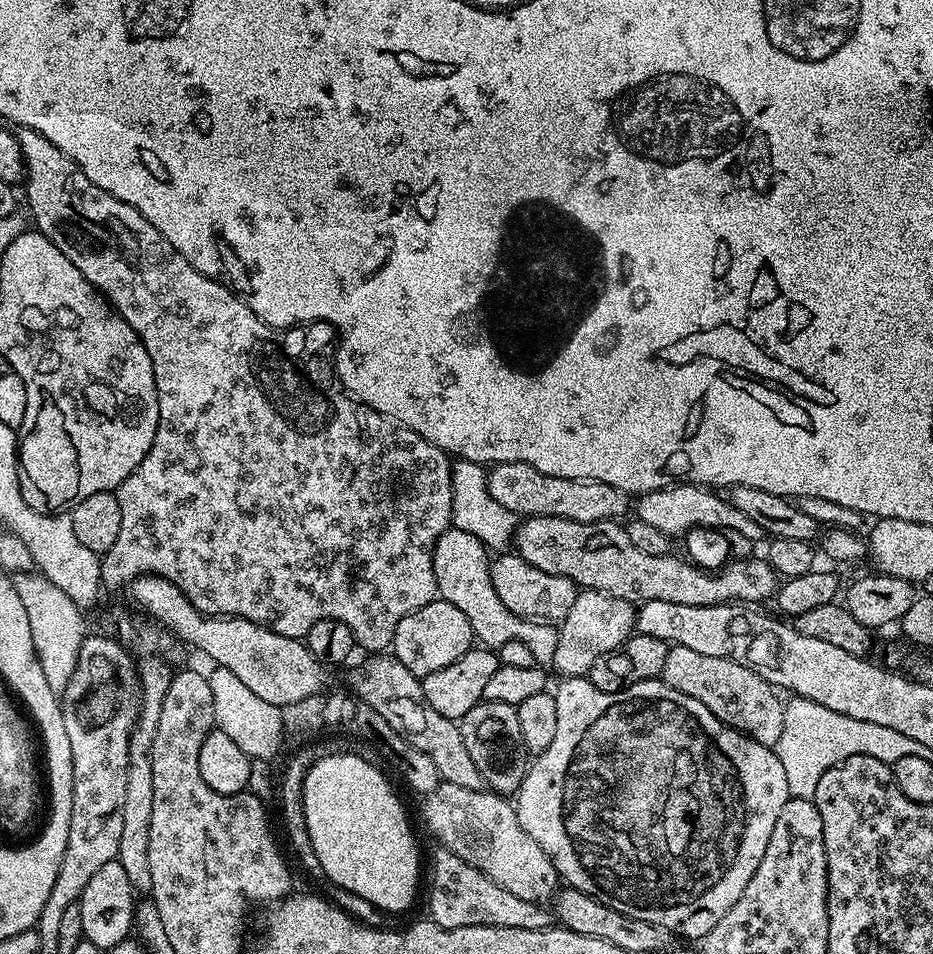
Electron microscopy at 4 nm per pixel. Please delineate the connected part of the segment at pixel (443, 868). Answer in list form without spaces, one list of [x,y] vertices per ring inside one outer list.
[[[440,850],[432,864],[432,893],[428,896],[431,923],[437,928],[465,928],[484,924],[486,927],[540,928],[545,923],[541,905],[533,900],[510,894],[482,870],[470,866],[458,854]]]

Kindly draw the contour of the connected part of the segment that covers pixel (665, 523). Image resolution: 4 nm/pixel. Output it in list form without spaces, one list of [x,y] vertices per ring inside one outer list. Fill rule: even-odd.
[[[676,482],[671,486],[643,493],[637,500],[640,501],[637,504],[635,501],[634,504],[635,519],[646,522],[649,526],[662,530],[662,534],[673,538],[683,537],[693,528],[706,528],[719,530],[725,534],[745,536],[749,542],[756,542],[756,539],[761,539],[762,536],[759,526],[750,522],[750,518],[746,518],[746,514],[742,514],[742,510],[734,510],[734,506],[725,502],[723,495],[717,494],[707,486]]]

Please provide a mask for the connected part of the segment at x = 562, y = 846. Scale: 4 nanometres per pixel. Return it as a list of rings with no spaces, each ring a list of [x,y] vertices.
[[[553,743],[548,749],[539,753],[529,765],[529,770],[524,776],[523,785],[516,793],[516,816],[520,825],[530,838],[542,846],[544,853],[551,859],[551,864],[559,879],[570,888],[580,888],[582,874],[579,870],[580,863],[577,858],[577,850],[573,846],[573,840],[564,831],[560,823],[560,787],[564,785],[564,773],[567,771],[567,763],[562,758],[562,750],[559,743]]]

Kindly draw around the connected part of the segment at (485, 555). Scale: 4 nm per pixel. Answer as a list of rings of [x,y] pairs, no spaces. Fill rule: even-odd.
[[[449,528],[440,536],[432,555],[437,591],[451,605],[457,606],[471,624],[473,637],[483,646],[498,650],[512,641],[522,641],[530,646],[537,658],[550,658],[556,653],[559,641],[557,627],[548,622],[514,614],[494,588],[491,557],[488,548],[478,537]]]

